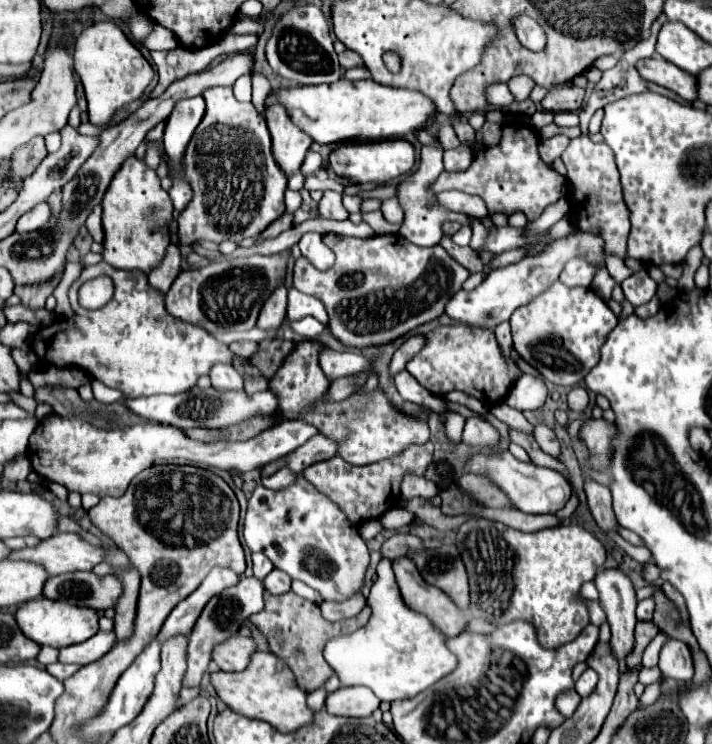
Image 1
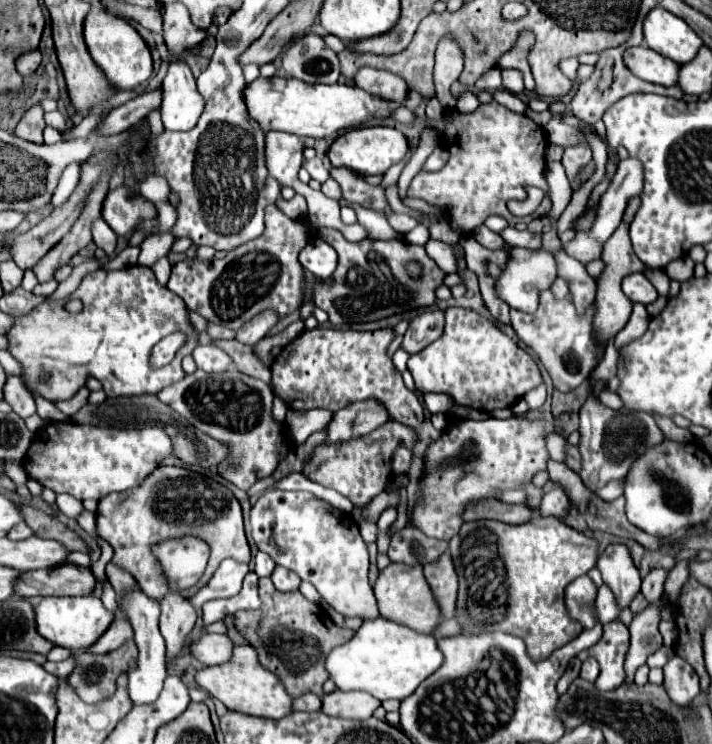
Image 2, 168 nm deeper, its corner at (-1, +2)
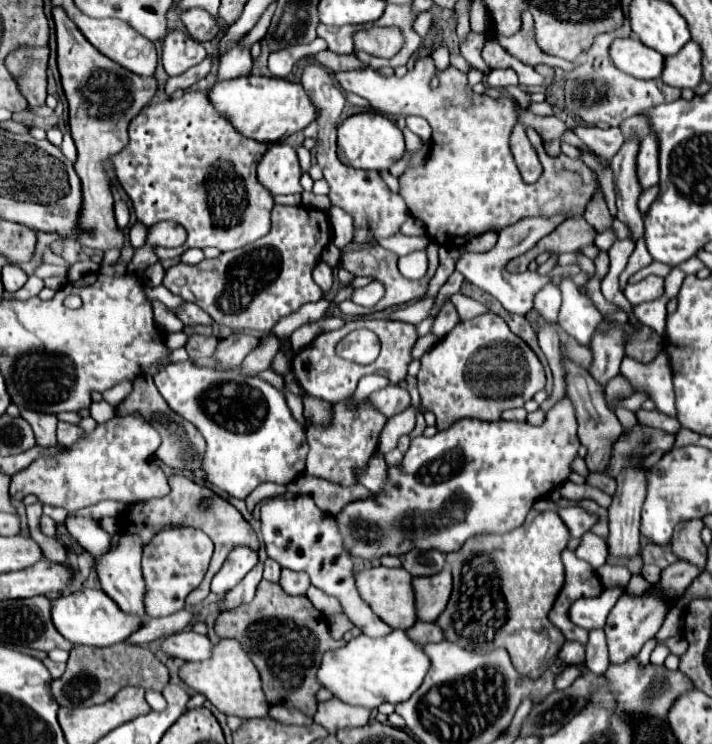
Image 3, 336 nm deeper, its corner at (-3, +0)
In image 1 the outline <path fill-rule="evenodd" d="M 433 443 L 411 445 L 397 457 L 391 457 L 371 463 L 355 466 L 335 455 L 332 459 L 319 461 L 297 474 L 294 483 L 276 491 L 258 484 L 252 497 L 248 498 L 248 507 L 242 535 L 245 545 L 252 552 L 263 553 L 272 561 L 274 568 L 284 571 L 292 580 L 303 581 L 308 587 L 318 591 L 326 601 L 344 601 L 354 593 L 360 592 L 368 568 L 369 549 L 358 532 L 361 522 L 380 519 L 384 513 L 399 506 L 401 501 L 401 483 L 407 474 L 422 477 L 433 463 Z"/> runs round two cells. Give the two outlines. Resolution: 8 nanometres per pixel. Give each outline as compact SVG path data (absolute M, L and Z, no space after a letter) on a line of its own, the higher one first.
M427 441L424 445L411 445L405 448L397 457L391 457L371 463L371 465L355 466L335 455L332 459L319 461L304 469L301 474L310 481L316 490L327 495L346 514L352 525L360 526L361 522L380 519L384 513L399 506L401 501L401 483L407 474L422 477L426 469L433 463L433 443Z
M297 474L294 483L276 491L258 484L252 497L248 498L248 507L242 535L245 545L252 552L263 553L272 561L274 568L284 571L292 580L303 581L308 587L318 591L326 601L344 601L354 593L360 592L368 568L369 549L358 532L358 526L352 525L339 507L316 490L316 487Z

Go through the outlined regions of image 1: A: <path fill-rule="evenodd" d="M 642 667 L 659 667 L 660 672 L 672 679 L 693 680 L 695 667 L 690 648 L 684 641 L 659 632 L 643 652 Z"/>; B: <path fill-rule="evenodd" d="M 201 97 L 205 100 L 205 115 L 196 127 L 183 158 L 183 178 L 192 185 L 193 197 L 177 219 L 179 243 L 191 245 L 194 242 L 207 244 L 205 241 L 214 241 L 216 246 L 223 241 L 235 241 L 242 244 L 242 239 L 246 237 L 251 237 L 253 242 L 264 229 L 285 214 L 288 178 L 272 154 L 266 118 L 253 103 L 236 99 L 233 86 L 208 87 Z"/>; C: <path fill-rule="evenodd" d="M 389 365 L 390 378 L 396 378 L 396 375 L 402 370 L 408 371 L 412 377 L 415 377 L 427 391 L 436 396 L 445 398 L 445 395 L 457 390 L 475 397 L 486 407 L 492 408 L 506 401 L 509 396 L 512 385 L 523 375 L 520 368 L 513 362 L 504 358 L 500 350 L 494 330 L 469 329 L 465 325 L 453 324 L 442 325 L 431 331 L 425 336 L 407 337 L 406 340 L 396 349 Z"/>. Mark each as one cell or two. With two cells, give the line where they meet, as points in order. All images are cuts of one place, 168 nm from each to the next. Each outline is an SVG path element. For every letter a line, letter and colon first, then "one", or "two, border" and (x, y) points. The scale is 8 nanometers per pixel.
A: two, border (668, 637), (659, 650), (657, 665)
B: one
C: two, border (425, 336), (421, 347), (405, 363), (405, 369)

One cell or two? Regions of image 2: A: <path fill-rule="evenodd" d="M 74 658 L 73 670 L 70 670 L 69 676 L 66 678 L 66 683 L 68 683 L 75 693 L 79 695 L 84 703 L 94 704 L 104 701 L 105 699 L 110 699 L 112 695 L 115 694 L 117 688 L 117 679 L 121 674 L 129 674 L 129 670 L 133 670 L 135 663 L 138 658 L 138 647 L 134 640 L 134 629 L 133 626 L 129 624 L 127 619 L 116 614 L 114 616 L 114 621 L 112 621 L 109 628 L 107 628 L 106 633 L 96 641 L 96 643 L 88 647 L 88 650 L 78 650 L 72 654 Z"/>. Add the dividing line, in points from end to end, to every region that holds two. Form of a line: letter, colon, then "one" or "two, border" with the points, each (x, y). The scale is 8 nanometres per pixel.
A: two, border (133, 640), (129, 639), (113, 650), (104, 653), (93, 653), (87, 650)

